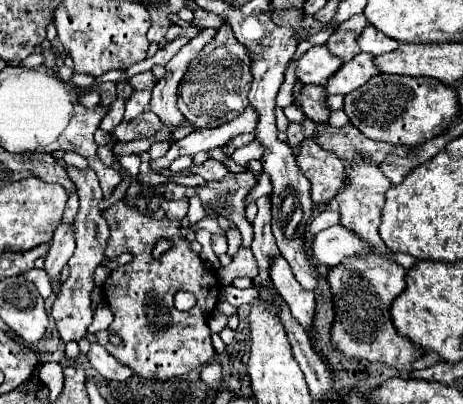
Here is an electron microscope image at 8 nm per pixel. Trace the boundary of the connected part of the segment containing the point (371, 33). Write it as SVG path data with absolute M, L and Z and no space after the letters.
M368 26L364 30L364 34L358 38L358 46L360 46L362 52L380 56L380 54L386 54L386 52L394 52L396 46L400 46L400 44L396 40L388 38L384 32L376 30L374 26Z

